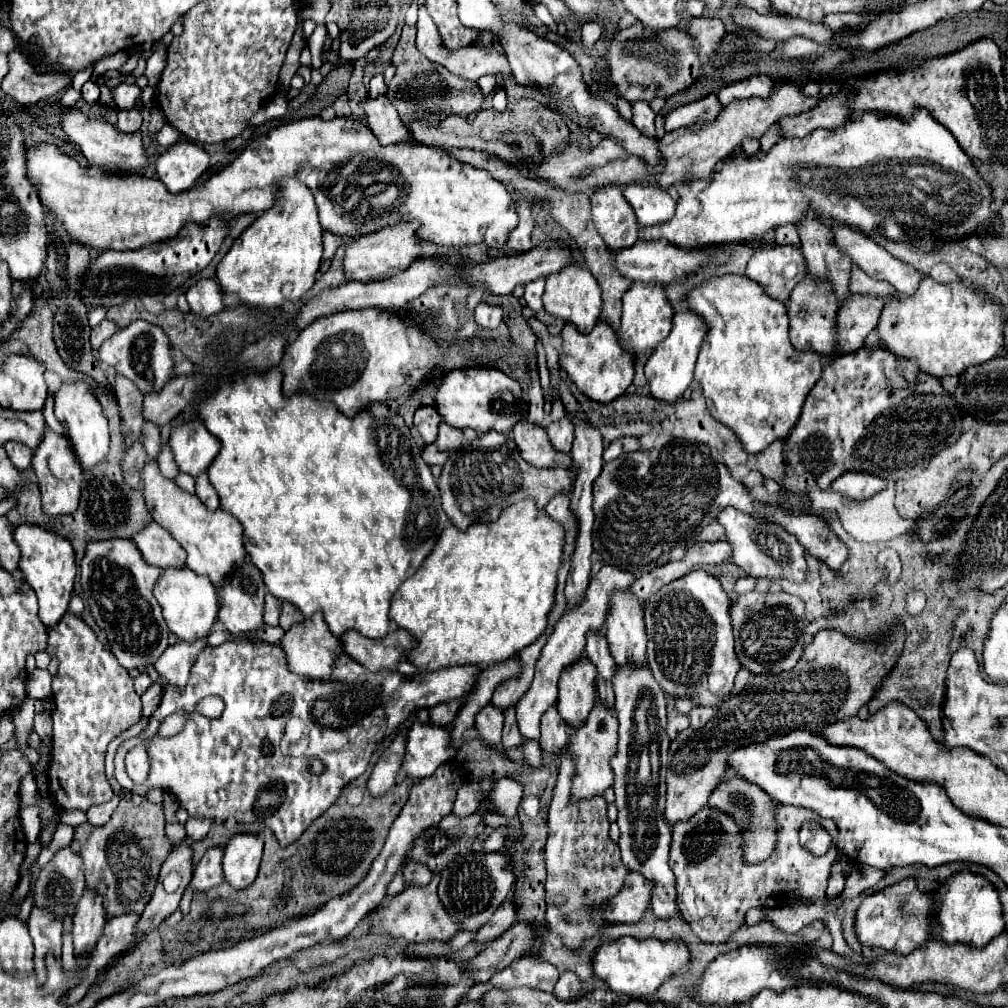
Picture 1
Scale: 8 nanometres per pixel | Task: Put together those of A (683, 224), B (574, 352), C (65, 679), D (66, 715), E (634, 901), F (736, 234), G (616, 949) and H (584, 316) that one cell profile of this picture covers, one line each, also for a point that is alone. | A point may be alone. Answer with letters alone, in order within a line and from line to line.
A F
B
C D
E
G
H

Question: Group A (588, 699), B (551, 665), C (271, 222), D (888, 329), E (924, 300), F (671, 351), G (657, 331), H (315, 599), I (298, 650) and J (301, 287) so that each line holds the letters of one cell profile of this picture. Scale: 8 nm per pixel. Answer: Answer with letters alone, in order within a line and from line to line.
A
B
C J
D E
F
G
H
I

